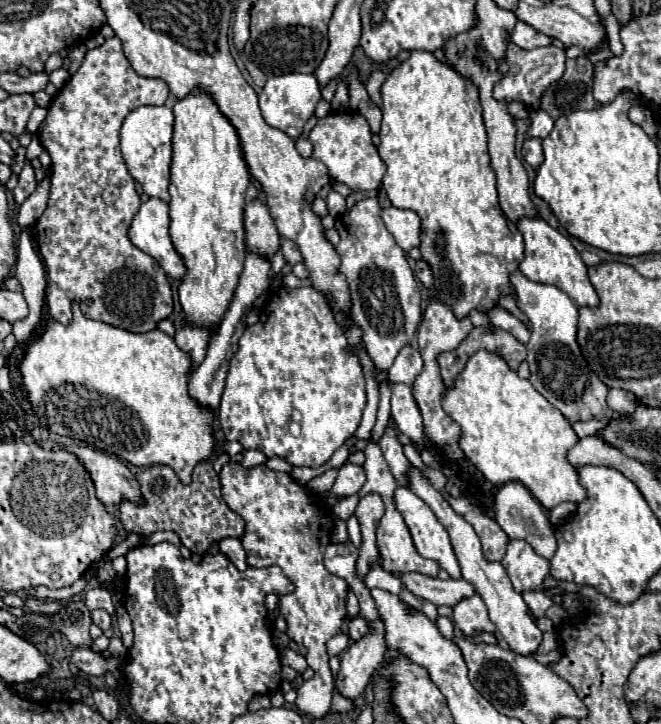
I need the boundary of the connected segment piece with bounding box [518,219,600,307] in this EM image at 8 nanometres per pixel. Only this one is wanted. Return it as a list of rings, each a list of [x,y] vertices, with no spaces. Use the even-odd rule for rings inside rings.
[[[520,219],[518,229],[524,235],[524,261],[520,263],[520,271],[530,281],[544,283],[544,285],[556,285],[578,307],[598,307],[600,305],[600,297],[588,279],[588,267],[582,263],[580,253],[574,249],[568,237],[558,233],[554,227],[550,227],[542,219]]]

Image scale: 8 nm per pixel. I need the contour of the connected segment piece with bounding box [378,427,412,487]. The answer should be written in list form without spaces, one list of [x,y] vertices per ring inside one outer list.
[[[386,427],[386,433],[378,445],[382,449],[382,455],[384,455],[390,471],[392,471],[398,487],[408,487],[408,471],[412,465],[406,459],[402,445],[396,441],[396,435],[398,435],[398,431],[394,427]]]

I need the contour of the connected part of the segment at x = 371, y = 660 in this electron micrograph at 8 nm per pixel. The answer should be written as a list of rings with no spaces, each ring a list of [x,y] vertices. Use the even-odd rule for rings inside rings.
[[[376,619],[368,627],[368,633],[342,653],[340,673],[336,675],[336,691],[348,699],[356,699],[366,689],[372,673],[384,661],[384,653],[384,621]]]

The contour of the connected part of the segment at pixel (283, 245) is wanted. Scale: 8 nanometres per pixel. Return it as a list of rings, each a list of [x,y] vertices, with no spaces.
[[[282,239],[282,241],[280,241],[280,249],[282,249],[284,259],[286,259],[290,265],[302,261],[302,255],[300,255],[300,251],[298,251],[298,247],[296,247],[294,241],[290,241],[290,239]]]

